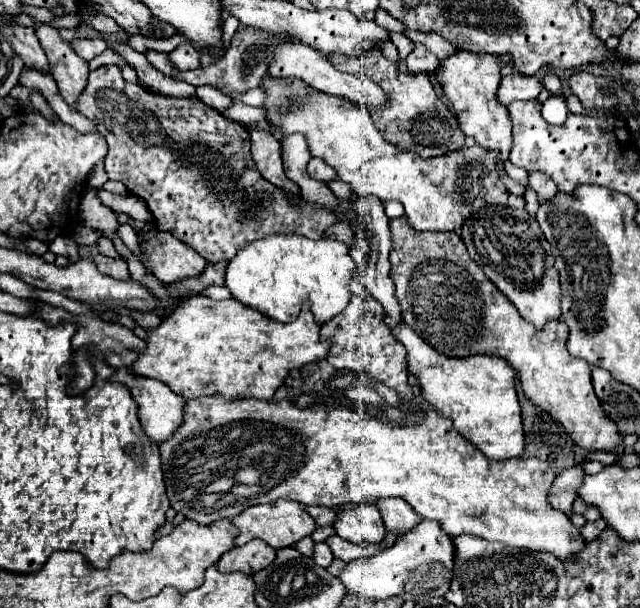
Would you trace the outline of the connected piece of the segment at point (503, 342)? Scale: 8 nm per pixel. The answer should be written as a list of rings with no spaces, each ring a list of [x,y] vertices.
[[[406,216],[390,220],[392,232],[392,252],[390,252],[390,278],[396,286],[396,298],[404,312],[404,322],[418,332],[418,336],[430,344],[436,352],[448,358],[466,358],[472,354],[492,354],[508,360],[520,374],[520,382],[524,386],[526,396],[538,404],[544,412],[548,412],[554,420],[558,420],[570,438],[586,450],[614,450],[622,444],[622,434],[618,426],[606,418],[602,404],[592,388],[590,366],[586,360],[578,360],[568,354],[566,338],[568,326],[566,322],[550,322],[546,330],[534,330],[520,314],[514,310],[514,304],[498,292],[498,288],[482,274],[482,268],[474,264],[462,238],[456,232],[422,232],[416,234],[410,230]]]

